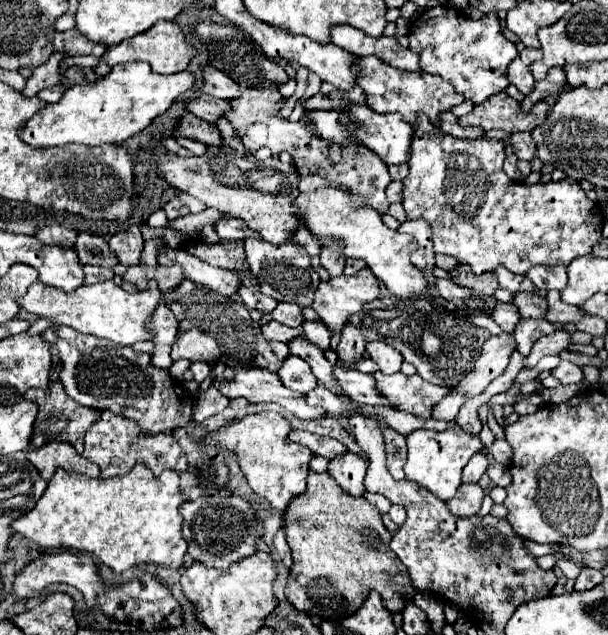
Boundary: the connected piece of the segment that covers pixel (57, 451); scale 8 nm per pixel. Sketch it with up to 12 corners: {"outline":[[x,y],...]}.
{"outline":[[49,442],[27,450],[45,480],[59,466],[93,478],[99,466],[77,454],[69,442]]}

